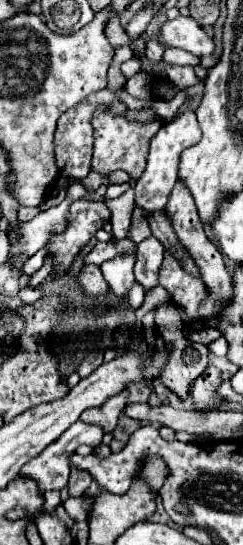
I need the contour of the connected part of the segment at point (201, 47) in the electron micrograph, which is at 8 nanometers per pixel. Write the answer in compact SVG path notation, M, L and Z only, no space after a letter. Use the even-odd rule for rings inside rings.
M176 17L150 39L146 39L146 57L162 57L166 47L180 47L194 55L210 55L214 49L208 33L192 17Z

